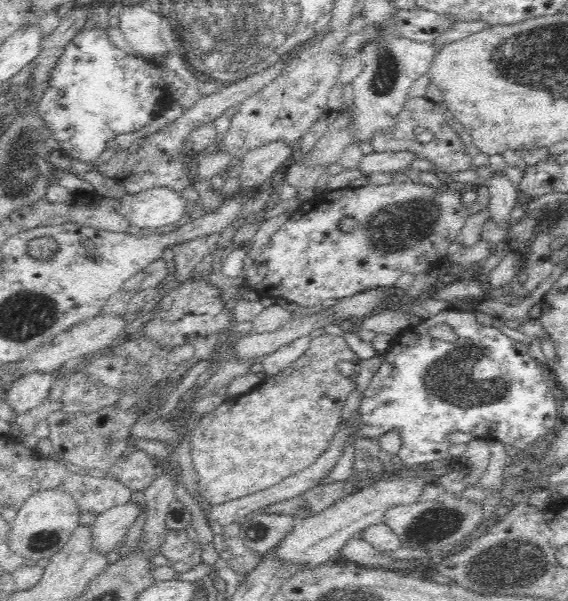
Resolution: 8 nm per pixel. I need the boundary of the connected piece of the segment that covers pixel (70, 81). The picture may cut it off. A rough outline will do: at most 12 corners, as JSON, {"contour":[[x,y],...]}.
{"contour":[[83,29],[33,108],[94,162],[172,104],[151,59]]}

